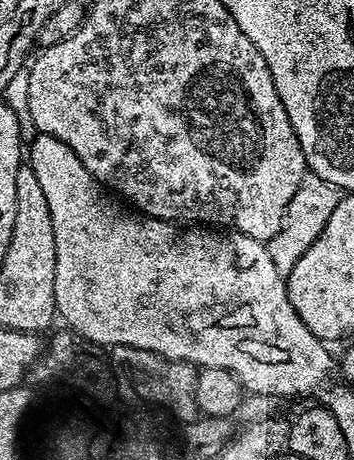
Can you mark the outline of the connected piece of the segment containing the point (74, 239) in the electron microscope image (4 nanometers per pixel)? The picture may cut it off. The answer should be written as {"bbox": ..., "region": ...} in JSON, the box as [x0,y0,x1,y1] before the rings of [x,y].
{"bbox":[26,134,328,399],"region":[[[37,134],[32,148],[27,148],[26,163],[34,169],[42,190],[46,196],[46,205],[50,205],[50,213],[54,221],[54,249],[56,250],[56,268],[54,269],[54,297],[59,318],[65,319],[67,326],[82,337],[99,343],[105,348],[137,347],[150,349],[167,359],[177,359],[183,363],[191,363],[197,368],[217,367],[234,373],[245,392],[256,395],[273,395],[276,399],[292,399],[295,395],[316,395],[328,383],[328,351],[325,340],[314,337],[310,329],[298,317],[294,305],[288,300],[288,284],[285,276],[274,269],[274,261],[270,261],[267,246],[261,240],[244,235],[240,231],[205,229],[200,225],[192,225],[185,229],[166,219],[155,219],[149,215],[141,215],[135,210],[124,211],[125,204],[117,201],[93,175],[86,165],[78,161],[78,157],[58,137]]]}

